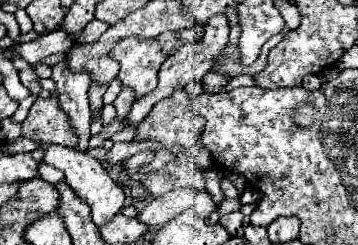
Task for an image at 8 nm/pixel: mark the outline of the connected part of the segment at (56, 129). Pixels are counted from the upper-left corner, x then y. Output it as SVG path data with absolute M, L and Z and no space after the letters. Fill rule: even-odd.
M56 97L36 99L32 103L30 113L22 123L22 135L30 137L34 143L40 141L40 145L76 145L76 135L72 135L68 117L60 111Z

